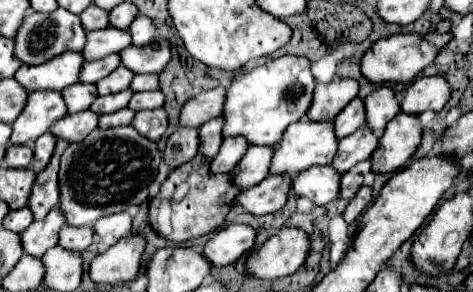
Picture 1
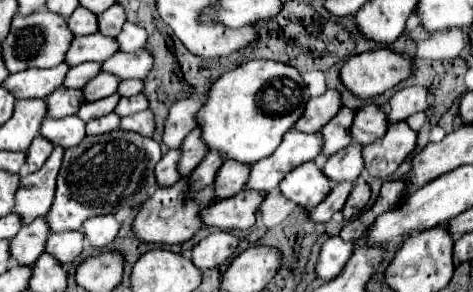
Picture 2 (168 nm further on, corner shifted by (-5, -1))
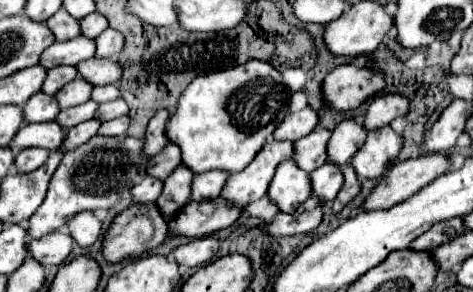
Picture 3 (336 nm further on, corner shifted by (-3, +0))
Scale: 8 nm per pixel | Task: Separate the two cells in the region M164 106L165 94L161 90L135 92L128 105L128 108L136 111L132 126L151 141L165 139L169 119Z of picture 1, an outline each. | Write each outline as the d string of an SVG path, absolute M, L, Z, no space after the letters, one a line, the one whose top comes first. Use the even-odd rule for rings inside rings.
M161 90L135 92L130 99L128 108L133 111L160 109L165 106L165 94Z
M165 108L137 111L132 126L140 135L158 142L160 139L165 139L169 127L168 114Z

